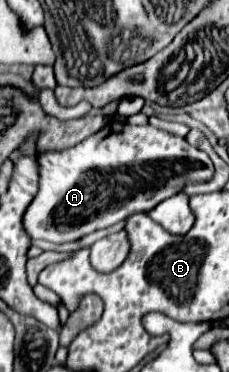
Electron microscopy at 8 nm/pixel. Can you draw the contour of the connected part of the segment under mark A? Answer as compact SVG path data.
M109 121L101 131L87 137L79 145L65 151L49 151L39 155L39 193L23 215L23 223L31 239L53 243L77 241L97 229L115 225L133 213L149 211L161 201L177 195L187 185L205 183L213 177L213 163L207 153L191 147L183 137L169 135L151 125L135 127L121 121Z

